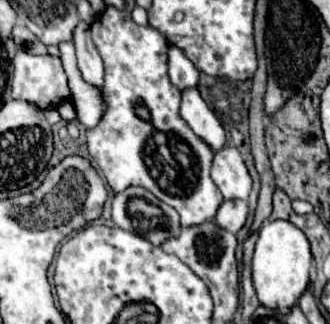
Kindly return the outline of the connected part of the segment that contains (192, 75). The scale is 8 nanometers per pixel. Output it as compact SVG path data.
M169 44L169 78L171 82L179 88L179 90L185 90L185 88L191 88L191 86L197 86L197 80L199 80L199 70L193 66L193 62L183 54L183 50L179 46L173 46Z

